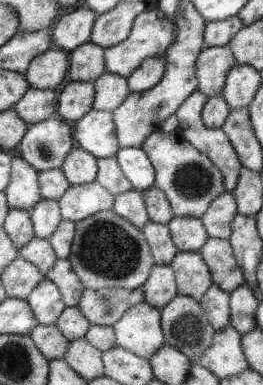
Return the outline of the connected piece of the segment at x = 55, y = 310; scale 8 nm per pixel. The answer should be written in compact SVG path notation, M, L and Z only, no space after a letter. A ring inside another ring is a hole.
M46 277L26 300L41 325L56 325L67 306L60 286Z

